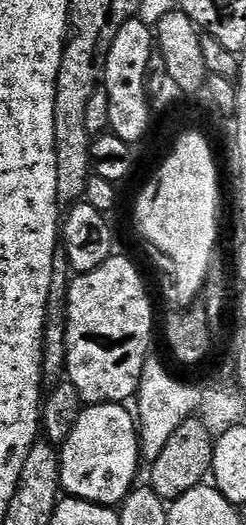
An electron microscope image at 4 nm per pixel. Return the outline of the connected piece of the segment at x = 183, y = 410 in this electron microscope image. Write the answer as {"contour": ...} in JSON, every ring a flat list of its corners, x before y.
{"contour":[[154,354,149,355,146,364,143,365,142,380,139,381,136,397,141,457,150,464,158,458,166,446,166,441,170,440,181,424,199,411,202,396,199,387,194,388,176,380,156,357]]}

